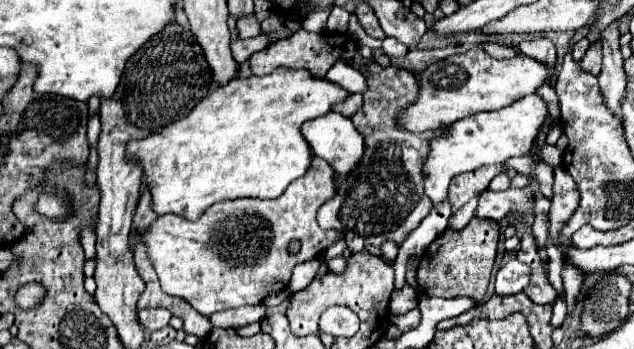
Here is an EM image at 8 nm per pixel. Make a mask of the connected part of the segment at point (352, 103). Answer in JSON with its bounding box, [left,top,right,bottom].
[333,94,363,118]

